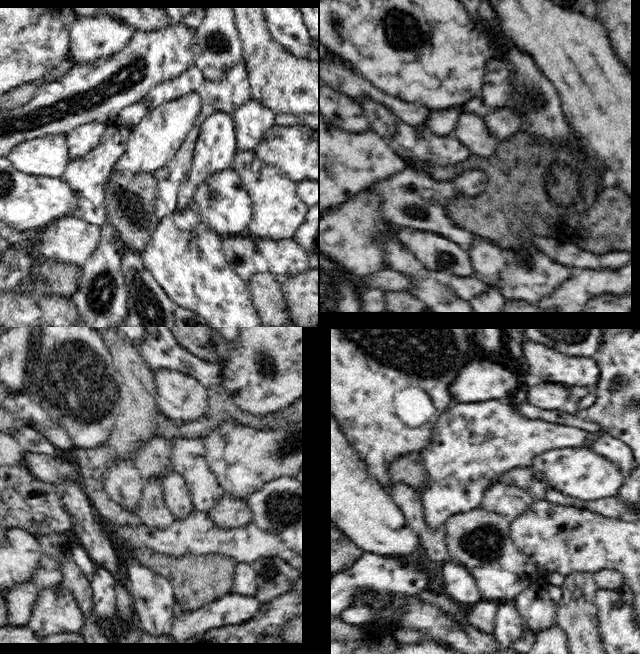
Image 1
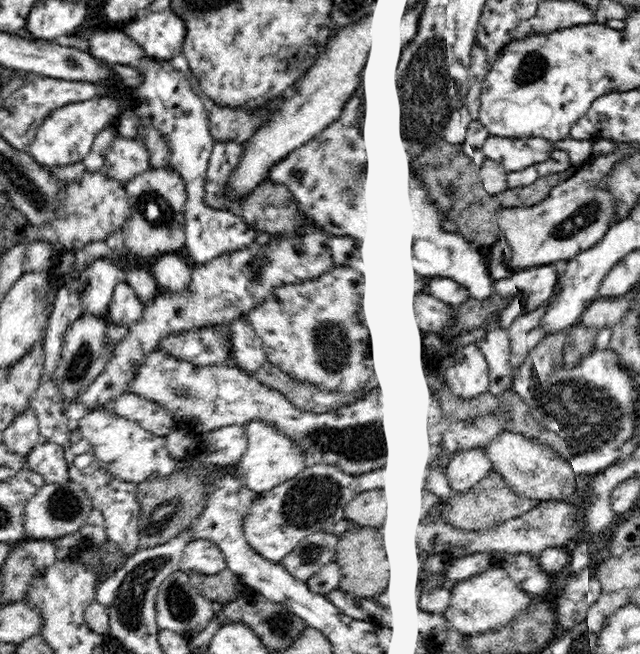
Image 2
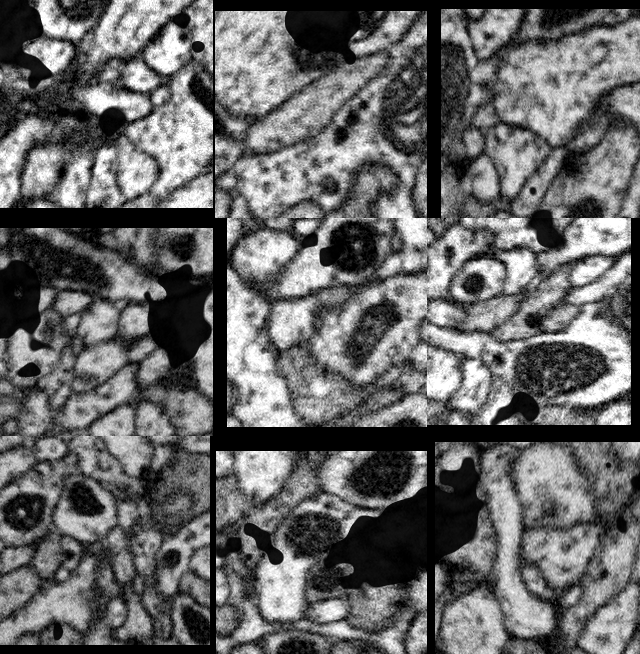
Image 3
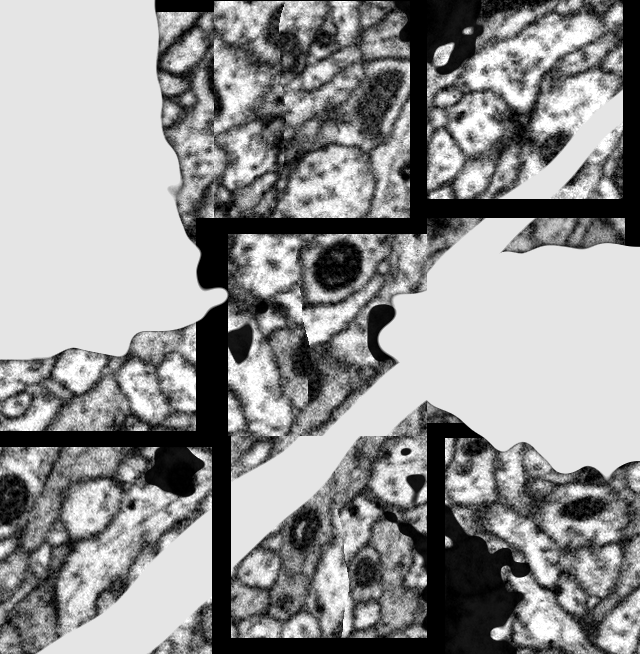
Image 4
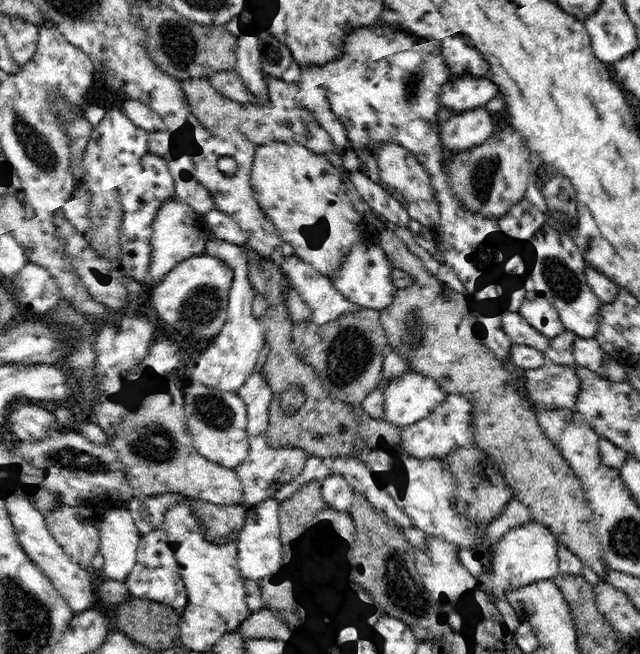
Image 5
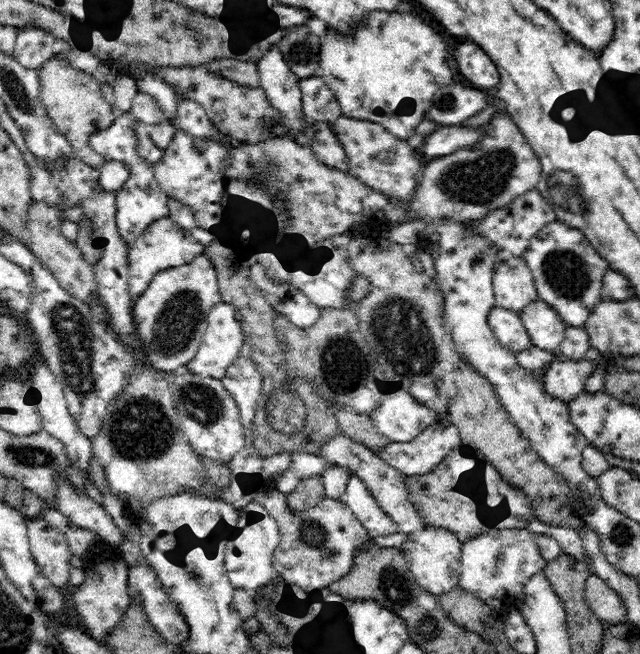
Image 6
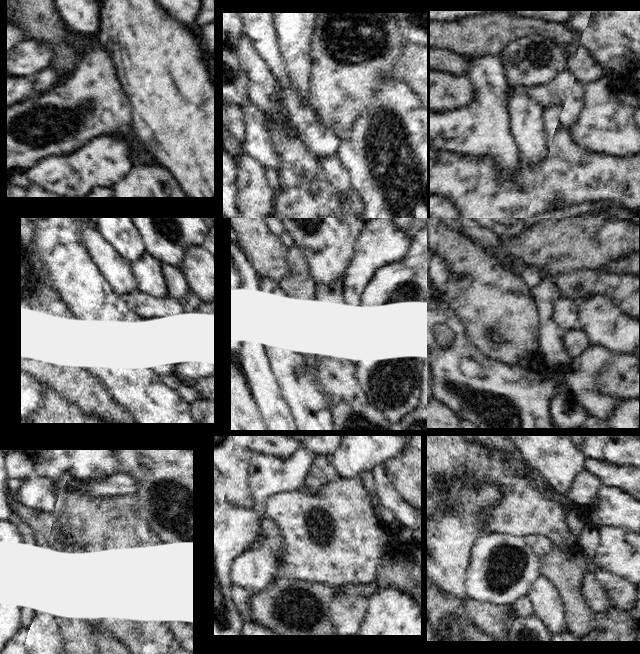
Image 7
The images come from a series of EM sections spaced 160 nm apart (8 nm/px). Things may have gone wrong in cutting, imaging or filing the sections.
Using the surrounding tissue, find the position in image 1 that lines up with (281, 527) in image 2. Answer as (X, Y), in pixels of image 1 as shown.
(19, 206)

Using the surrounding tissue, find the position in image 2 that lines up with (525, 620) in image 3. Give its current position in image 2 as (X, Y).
(535, 583)

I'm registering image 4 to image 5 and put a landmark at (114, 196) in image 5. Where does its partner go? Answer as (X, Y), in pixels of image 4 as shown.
(513, 179)

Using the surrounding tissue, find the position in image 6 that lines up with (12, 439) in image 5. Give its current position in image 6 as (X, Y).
(5, 445)

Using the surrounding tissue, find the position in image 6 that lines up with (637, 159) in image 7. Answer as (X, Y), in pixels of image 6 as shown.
(402, 189)

